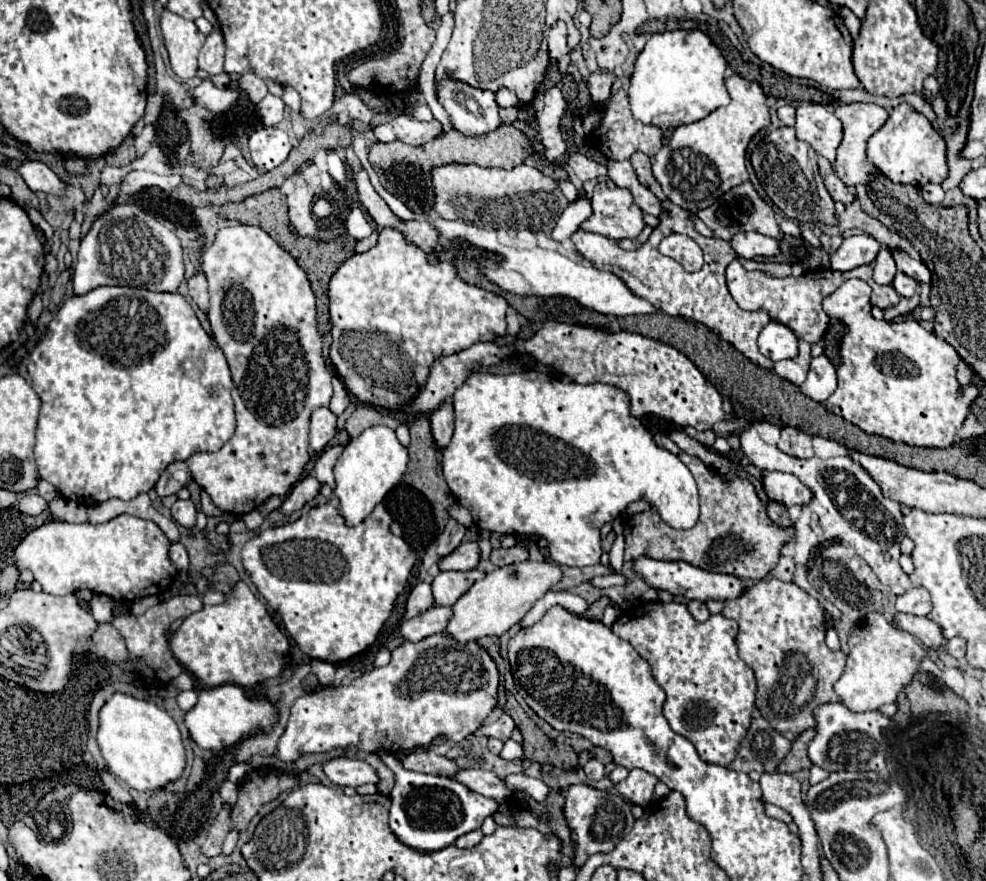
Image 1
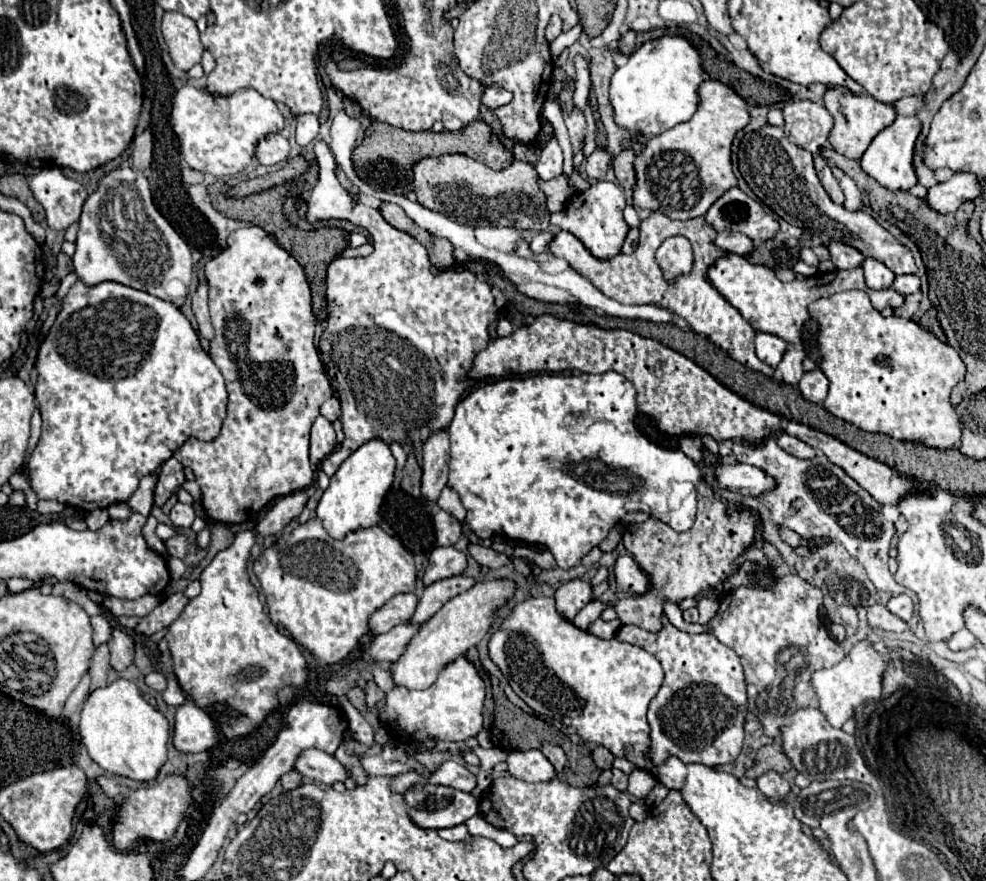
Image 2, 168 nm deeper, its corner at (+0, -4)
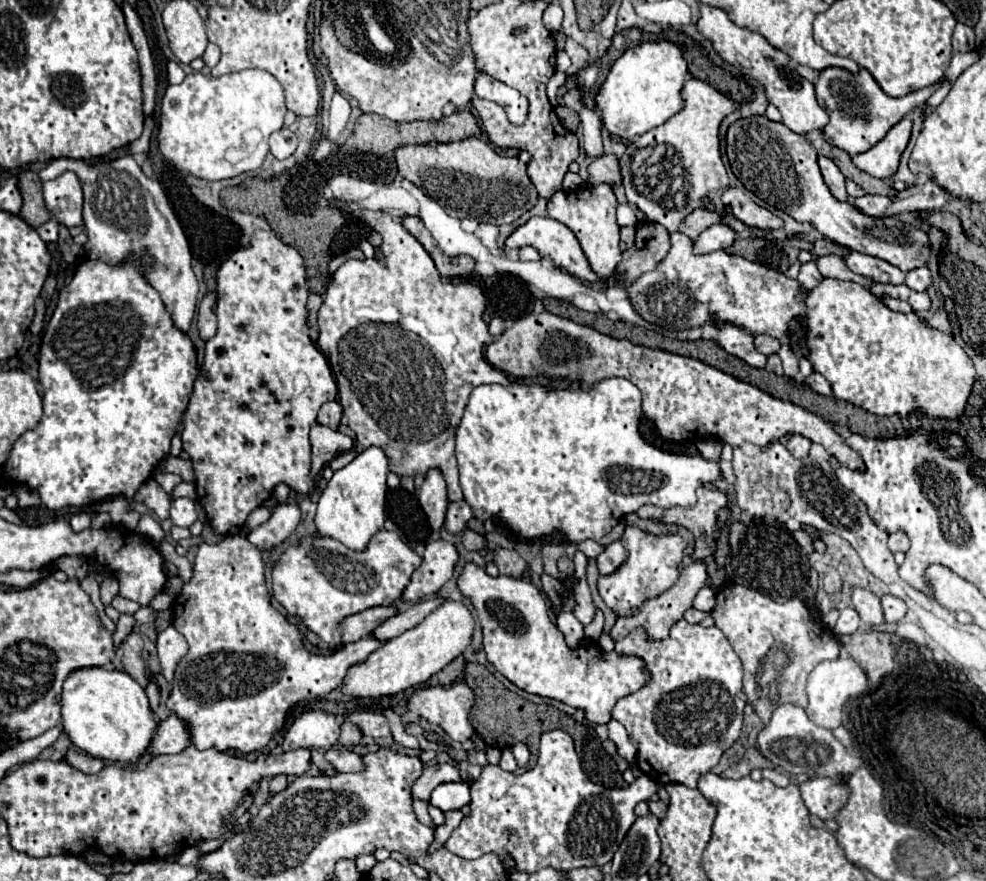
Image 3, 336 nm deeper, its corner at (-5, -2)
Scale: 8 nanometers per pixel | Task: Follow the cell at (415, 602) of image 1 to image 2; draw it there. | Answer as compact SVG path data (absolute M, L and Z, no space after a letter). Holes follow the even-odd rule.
M413 593L407 595L395 595L389 599L383 607L379 607L371 617L369 617L369 629L373 635L387 633L399 623L407 623L407 619L413 615L417 607L417 597Z

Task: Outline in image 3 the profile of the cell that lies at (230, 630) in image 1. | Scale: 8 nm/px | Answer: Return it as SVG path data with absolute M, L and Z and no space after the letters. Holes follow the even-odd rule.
M232 535L222 543L202 543L194 561L194 577L184 585L182 593L174 601L172 625L188 641L188 653L178 663L168 709L182 717L190 725L192 745L196 749L218 749L252 753L260 751L272 735L284 725L286 711L302 699L324 697L338 689L352 665L364 663L368 655L380 649L384 643L376 637L364 637L348 643L330 657L312 655L304 649L300 631L272 607L270 595L264 583L264 561L256 545L244 535Z

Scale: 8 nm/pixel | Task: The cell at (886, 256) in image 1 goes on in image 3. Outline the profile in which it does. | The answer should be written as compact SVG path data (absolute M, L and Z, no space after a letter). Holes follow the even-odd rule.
M852 251L850 257L846 257L846 265L848 269L852 269L858 275L864 275L868 279L872 279L874 283L892 283L892 285L900 285L904 283L904 273L890 265L888 261L882 261L878 257L872 255L862 255Z

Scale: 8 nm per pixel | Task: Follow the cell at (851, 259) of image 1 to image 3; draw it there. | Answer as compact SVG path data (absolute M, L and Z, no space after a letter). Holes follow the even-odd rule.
M818 239L814 241L814 251L818 255L838 255L842 259L846 259L850 255L850 249L844 247L844 245L838 245L838 243L832 243L832 241L826 241L826 239Z

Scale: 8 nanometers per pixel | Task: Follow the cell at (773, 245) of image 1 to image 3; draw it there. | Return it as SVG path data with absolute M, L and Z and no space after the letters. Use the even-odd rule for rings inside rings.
M712 225L704 233L700 233L698 241L694 243L694 253L712 253L718 249L728 249L736 241L736 231L728 225Z

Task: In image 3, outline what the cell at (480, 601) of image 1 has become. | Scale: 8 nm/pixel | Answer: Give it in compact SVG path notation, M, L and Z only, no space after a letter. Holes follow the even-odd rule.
M446 601L442 607L432 611L420 625L390 639L378 653L372 653L366 663L354 665L344 681L344 693L354 697L384 697L396 695L408 687L426 683L432 675L442 671L448 663L464 653L474 637L474 617L470 609L460 601Z

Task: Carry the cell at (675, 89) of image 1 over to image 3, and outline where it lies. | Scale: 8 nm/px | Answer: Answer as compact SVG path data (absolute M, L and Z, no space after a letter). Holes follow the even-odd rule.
M650 41L628 49L612 65L600 93L596 95L596 107L604 127L616 137L634 139L664 125L684 107L682 89L688 75L688 63L682 49L670 41Z

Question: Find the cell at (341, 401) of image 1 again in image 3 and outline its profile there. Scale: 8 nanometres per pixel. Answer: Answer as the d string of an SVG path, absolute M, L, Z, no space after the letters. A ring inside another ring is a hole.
M330 401L330 403L326 403L326 405L320 407L320 411L318 411L318 423L330 425L332 429L336 429L340 425L342 413L344 413L342 405L338 401Z

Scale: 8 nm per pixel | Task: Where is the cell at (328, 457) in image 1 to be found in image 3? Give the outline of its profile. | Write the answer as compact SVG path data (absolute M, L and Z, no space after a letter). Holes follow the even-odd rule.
M340 205L340 209L368 223L382 235L384 241L378 257L364 261L348 259L336 269L318 311L318 347L326 355L336 377L338 401L344 407L342 423L356 433L354 447L338 455L330 467L332 471L338 471L362 453L362 449L378 445L390 459L390 471L400 477L416 473L426 475L430 467L438 467L446 479L448 501L460 501L464 499L464 493L458 481L454 435L466 401L478 385L510 383L506 373L492 367L486 359L486 347L494 341L494 337L488 333L488 325L484 323L486 297L482 287L472 281L452 281L442 277L422 243L388 213L352 209L348 205ZM372 411L380 411L380 423Z

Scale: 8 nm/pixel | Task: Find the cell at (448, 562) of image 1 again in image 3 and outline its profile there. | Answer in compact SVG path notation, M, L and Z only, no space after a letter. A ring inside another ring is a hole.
M432 539L426 545L422 565L414 571L412 581L406 587L402 599L416 603L420 597L436 593L446 581L452 579L456 563L458 563L456 547L444 539Z

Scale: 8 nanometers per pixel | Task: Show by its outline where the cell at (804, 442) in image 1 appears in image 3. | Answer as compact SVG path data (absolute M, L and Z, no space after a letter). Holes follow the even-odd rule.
M792 435L786 443L788 451L794 455L794 457L800 457L800 459L806 459L808 453L810 453L810 447L812 447L812 441L802 437L802 435Z

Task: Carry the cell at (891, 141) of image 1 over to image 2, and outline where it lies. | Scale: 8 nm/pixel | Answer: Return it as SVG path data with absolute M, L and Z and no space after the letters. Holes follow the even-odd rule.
M897 115L897 119L871 141L871 145L867 147L867 151L859 161L861 169L887 189L907 191L909 187L917 185L917 175L913 171L913 147L919 131L921 131L921 121L917 117Z

